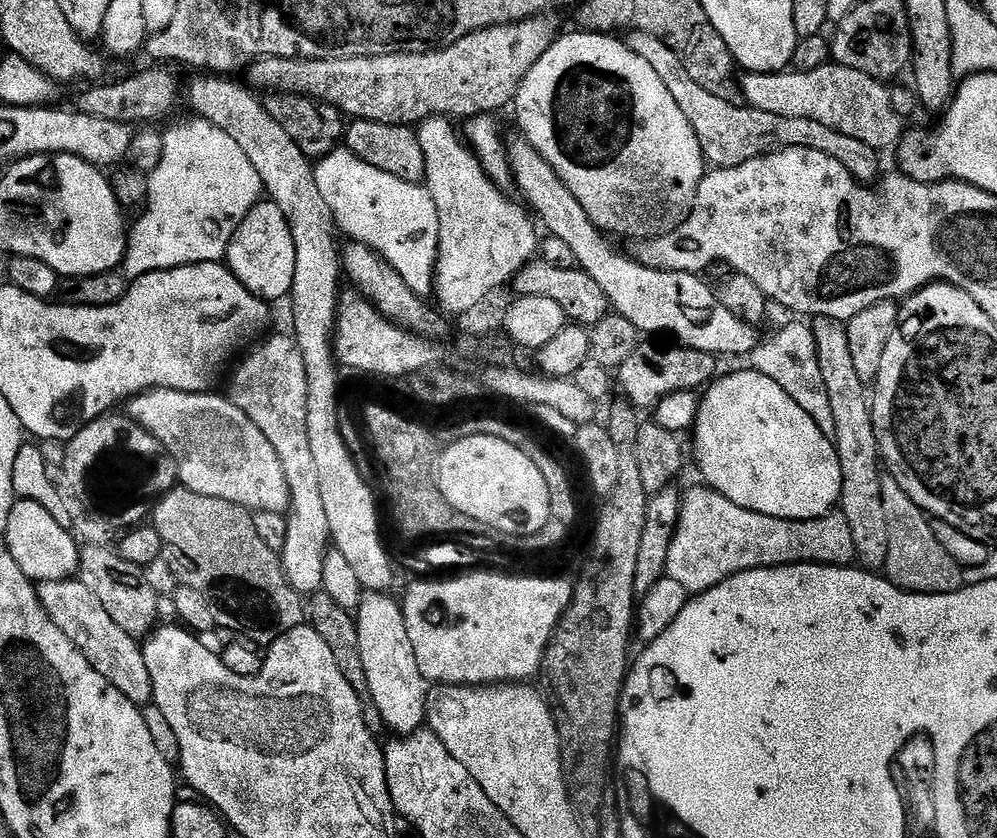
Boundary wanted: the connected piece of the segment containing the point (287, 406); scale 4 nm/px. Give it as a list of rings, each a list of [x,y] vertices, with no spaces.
[[[291,335],[288,336],[272,336],[257,352],[249,351],[244,361],[236,368],[236,373],[232,376],[232,393],[230,399],[234,406],[238,406],[238,410],[242,410],[242,414],[246,414],[246,418],[250,418],[250,422],[254,422],[254,426],[258,426],[258,430],[262,430],[262,434],[266,434],[266,438],[270,442],[270,446],[274,446],[274,450],[278,454],[280,461],[284,463],[285,470],[288,471],[288,485],[292,487],[292,506],[288,520],[288,533],[284,536],[284,552],[282,548],[282,559],[284,562],[284,573],[288,575],[288,580],[301,594],[316,594],[321,591],[324,582],[324,570],[326,567],[326,553],[330,548],[330,533],[328,531],[328,523],[326,522],[326,510],[322,506],[322,494],[320,493],[320,474],[316,471],[316,463],[312,457],[312,443],[308,437],[308,371],[306,370],[306,362],[299,344]]]

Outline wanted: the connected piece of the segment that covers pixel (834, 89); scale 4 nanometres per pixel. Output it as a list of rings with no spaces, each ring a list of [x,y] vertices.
[[[829,62],[813,72],[754,72],[750,80],[752,93],[751,90],[747,93],[747,103],[766,114],[782,118],[810,118],[878,150],[894,147],[904,132],[896,104],[888,93],[889,85],[875,80],[870,74],[862,74],[862,70]]]

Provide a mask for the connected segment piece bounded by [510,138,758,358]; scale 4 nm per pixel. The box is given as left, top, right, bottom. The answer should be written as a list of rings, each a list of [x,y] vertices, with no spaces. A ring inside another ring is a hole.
[[[520,138],[516,145],[510,148],[510,163],[514,175],[516,186],[520,186],[523,194],[532,203],[531,211],[540,212],[539,223],[549,228],[553,232],[552,236],[557,240],[566,242],[571,250],[574,250],[579,267],[584,269],[602,290],[606,290],[606,298],[609,305],[619,315],[624,316],[640,329],[641,333],[648,332],[669,332],[672,336],[677,336],[679,343],[685,349],[692,349],[696,352],[709,352],[717,357],[723,356],[744,356],[756,351],[758,339],[756,340],[757,329],[751,324],[747,324],[742,318],[735,316],[722,304],[716,296],[715,291],[703,284],[699,275],[690,272],[663,272],[654,270],[650,266],[642,266],[639,260],[631,255],[623,256],[605,233],[601,232],[595,224],[589,220],[586,210],[582,210],[582,202],[574,198],[574,194],[568,187],[560,181],[560,176],[552,169],[550,162],[538,151],[533,144],[529,144],[527,139]]]

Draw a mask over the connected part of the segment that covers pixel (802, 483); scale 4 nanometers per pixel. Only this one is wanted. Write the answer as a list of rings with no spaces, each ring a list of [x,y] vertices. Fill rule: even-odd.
[[[755,370],[747,371],[734,372],[730,376],[721,375],[707,389],[708,397],[704,396],[699,405],[698,423],[695,425],[694,433],[696,432],[696,464],[700,467],[701,474],[704,475],[703,483],[713,492],[720,492],[726,498],[730,498],[730,502],[746,510],[754,510],[758,514],[766,514],[783,520],[816,520],[820,516],[829,515],[839,505],[844,486],[844,474],[836,453],[835,443],[830,439],[829,433],[827,436],[820,429],[821,421],[815,416],[806,414],[806,410],[802,410],[802,406],[798,406],[798,402],[794,402],[794,398],[790,398],[790,394],[786,394],[786,390],[778,386],[778,382],[774,382],[774,378]]]

